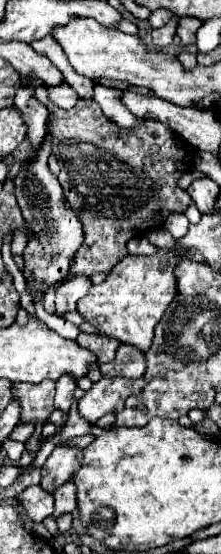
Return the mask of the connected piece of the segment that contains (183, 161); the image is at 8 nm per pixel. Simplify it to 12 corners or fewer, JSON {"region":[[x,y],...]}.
{"region":[[79,98],[53,154],[85,242],[73,276],[109,272],[127,242],[183,214],[191,146]]}

